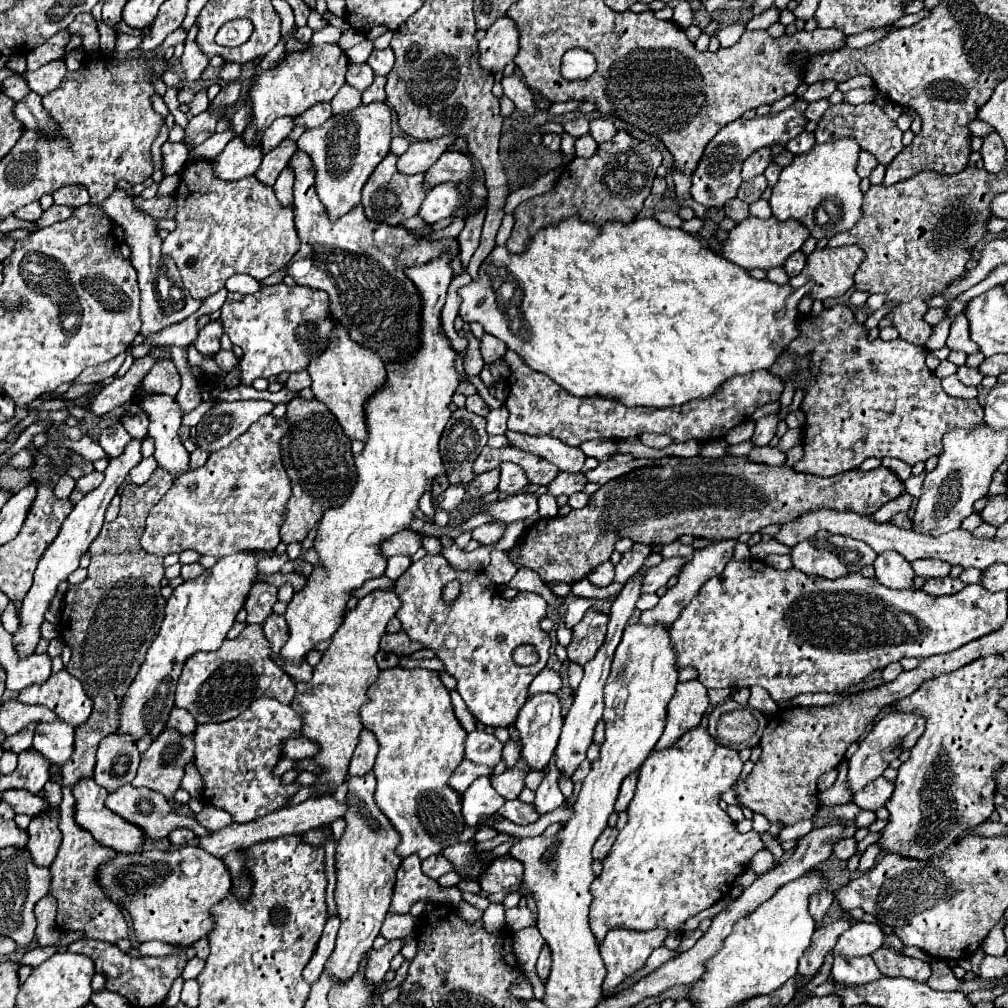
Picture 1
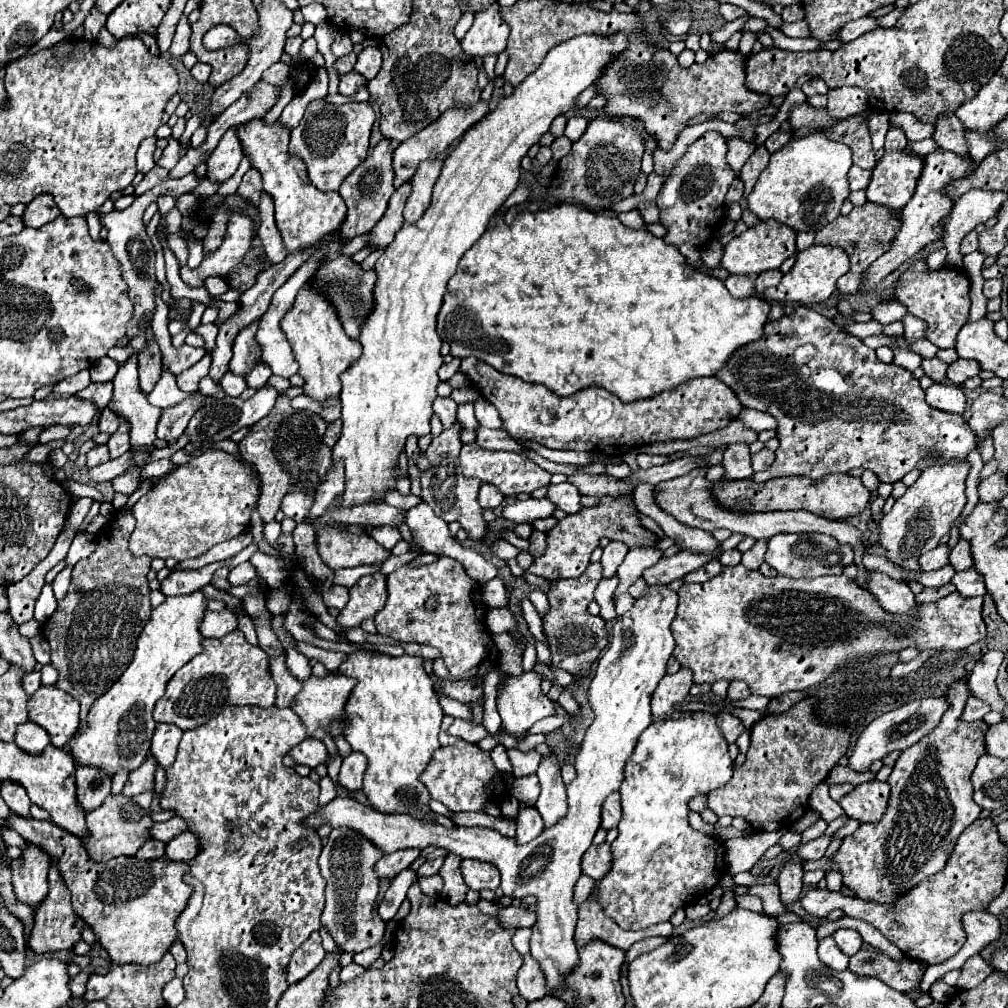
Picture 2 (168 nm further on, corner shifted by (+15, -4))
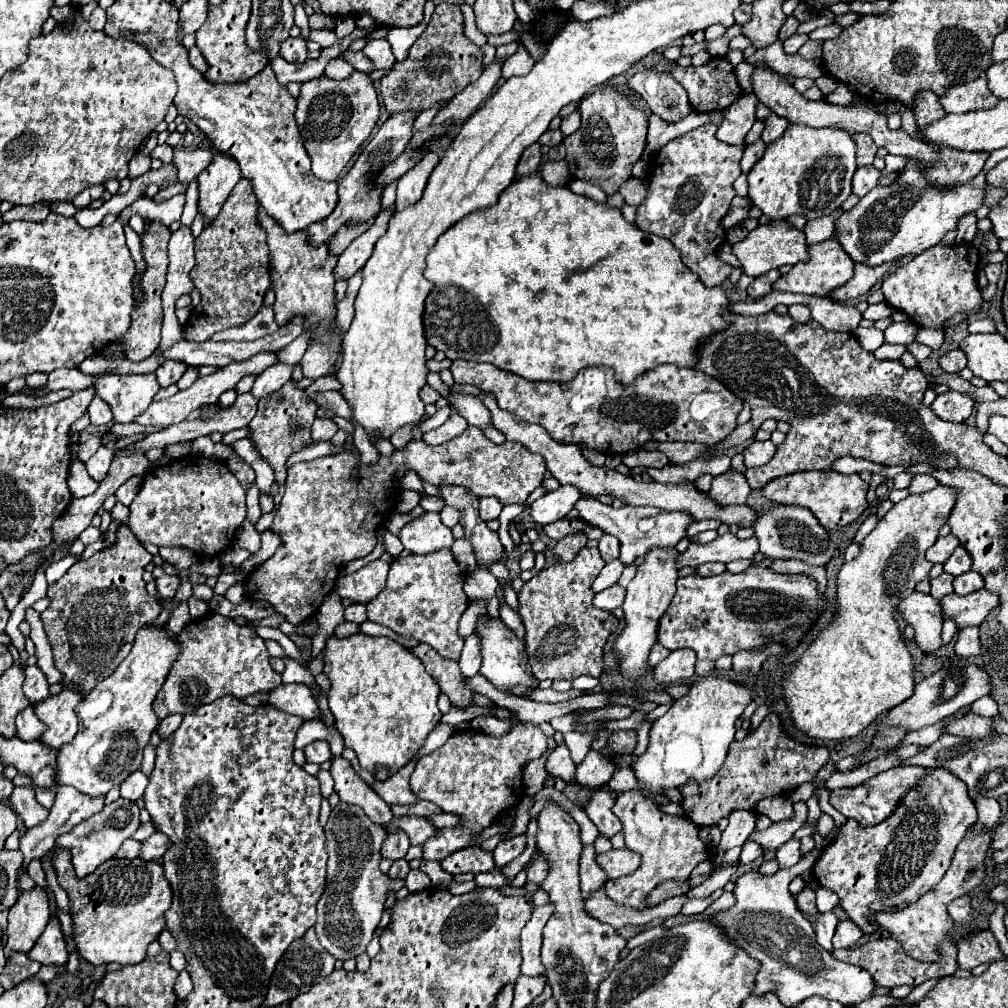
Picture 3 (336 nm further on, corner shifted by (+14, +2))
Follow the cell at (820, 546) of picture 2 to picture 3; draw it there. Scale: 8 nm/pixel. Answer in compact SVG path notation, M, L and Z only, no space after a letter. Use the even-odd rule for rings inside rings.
M777 505L761 513L759 521L755 523L755 537L759 539L759 549L769 559L797 559L813 567L827 567L837 551L837 543L831 539L829 531L821 527L815 515L809 509L791 507L791 505Z

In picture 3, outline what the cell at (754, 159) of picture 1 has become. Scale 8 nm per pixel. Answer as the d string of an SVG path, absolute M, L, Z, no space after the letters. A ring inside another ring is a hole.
M745 93L735 105L725 109L723 111L725 121L719 125L717 139L721 139L727 145L743 147L745 145L745 135L749 133L749 129L757 121L755 119L755 107L757 105L759 105L757 95Z

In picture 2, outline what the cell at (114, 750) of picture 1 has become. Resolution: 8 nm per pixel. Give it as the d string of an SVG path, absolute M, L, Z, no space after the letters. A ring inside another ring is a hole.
M76 769L76 801L84 813L94 811L110 795L110 777L96 773L96 769Z

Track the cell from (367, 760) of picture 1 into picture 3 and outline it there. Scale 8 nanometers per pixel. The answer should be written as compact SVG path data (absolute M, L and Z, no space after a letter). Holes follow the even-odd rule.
M343 757L333 759L333 765L329 771L335 779L335 793L341 797L341 801L349 805L359 805L365 811L365 815L379 825L385 825L391 821L393 817L391 807L373 791L373 787L369 787L357 775L357 771L347 759Z

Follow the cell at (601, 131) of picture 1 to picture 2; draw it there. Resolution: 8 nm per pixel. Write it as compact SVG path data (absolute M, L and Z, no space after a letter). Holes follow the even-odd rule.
M572 117L564 129L564 135L570 139L570 141L578 141L584 133L584 129L588 127L588 121L584 117Z

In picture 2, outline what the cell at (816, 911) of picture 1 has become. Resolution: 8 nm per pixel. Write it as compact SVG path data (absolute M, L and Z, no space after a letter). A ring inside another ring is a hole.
M786 863L778 875L778 887L784 903L796 901L802 891L802 863Z

